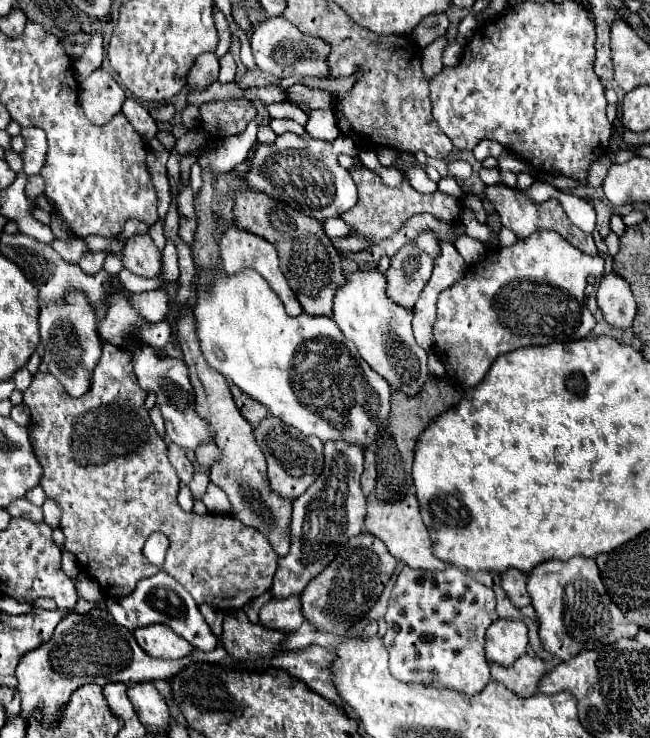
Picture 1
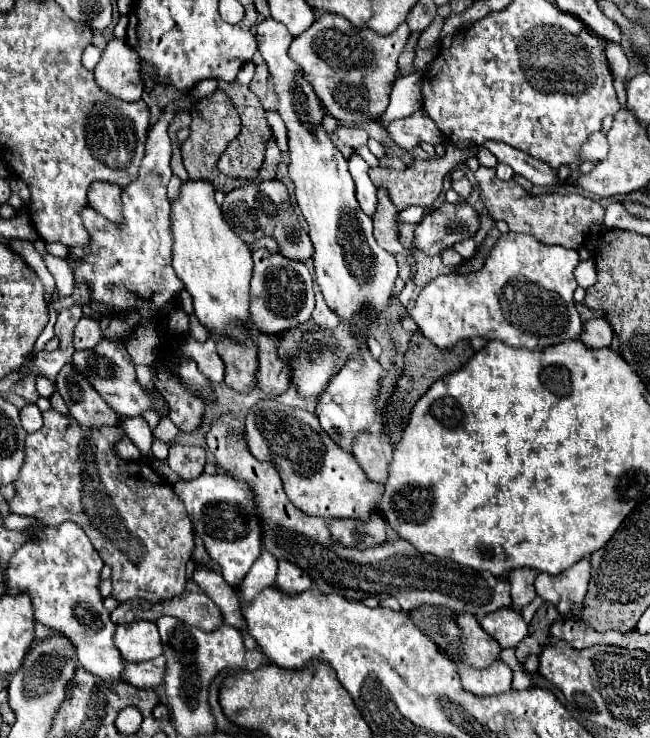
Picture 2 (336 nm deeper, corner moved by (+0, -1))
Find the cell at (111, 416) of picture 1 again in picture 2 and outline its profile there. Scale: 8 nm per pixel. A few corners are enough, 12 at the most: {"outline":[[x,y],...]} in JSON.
{"outline":[[44,412],[14,514],[76,522],[112,596],[182,594],[194,530],[118,430]]}

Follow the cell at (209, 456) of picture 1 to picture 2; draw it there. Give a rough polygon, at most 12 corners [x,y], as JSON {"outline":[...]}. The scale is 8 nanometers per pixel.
{"outline":[[162,416],[154,438],[170,444],[176,438],[178,428],[168,416]]}

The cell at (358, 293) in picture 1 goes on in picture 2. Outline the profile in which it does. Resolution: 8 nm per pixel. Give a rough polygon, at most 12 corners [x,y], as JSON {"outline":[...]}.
{"outline":[[256,28],[288,130],[288,174],[314,244],[316,282],[340,318],[390,306],[398,276],[356,200],[320,98]]}

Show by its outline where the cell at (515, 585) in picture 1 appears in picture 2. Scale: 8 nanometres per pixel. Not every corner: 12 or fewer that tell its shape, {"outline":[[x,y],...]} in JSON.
{"outline":[[518,568],[508,574],[512,604],[530,604],[536,570]]}

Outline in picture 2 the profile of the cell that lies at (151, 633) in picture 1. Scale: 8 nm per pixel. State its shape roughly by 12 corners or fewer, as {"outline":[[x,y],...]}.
{"outline":[[154,622],[116,626],[114,644],[126,662],[162,654]]}

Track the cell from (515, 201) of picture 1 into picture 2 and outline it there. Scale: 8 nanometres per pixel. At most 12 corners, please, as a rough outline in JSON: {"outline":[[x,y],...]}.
{"outline":[[496,168],[474,172],[494,220],[578,250],[604,208],[580,194],[530,196]]}

